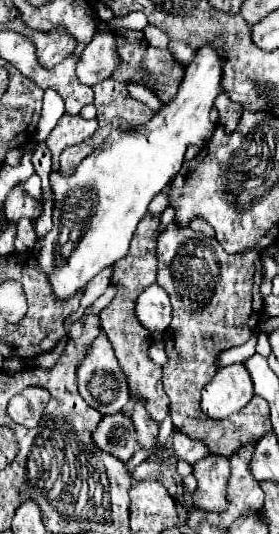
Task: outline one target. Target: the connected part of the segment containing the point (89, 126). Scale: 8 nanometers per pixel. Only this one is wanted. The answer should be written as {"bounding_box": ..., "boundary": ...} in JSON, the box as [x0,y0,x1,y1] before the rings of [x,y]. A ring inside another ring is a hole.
{"bounding_box":[45,116,97,170],"boundary":[[[61,116],[57,126],[53,128],[53,132],[47,136],[45,144],[53,154],[53,170],[59,170],[59,154],[69,148],[75,146],[79,142],[83,142],[85,138],[91,138],[93,132],[97,130],[97,122],[95,120],[85,120],[81,116]]]}

